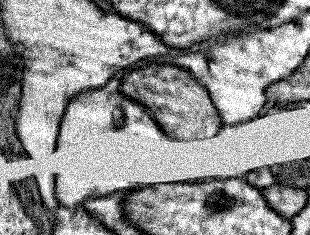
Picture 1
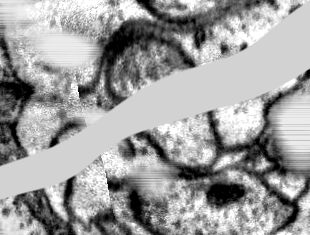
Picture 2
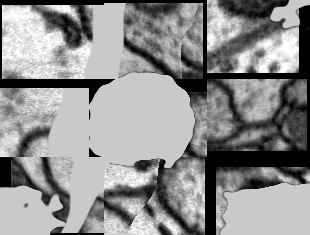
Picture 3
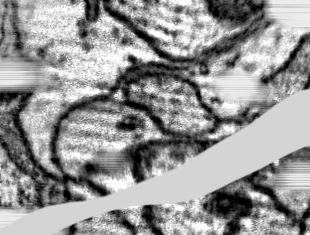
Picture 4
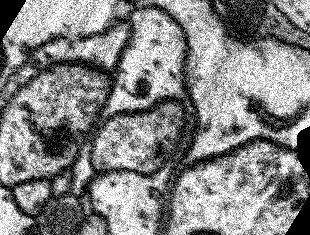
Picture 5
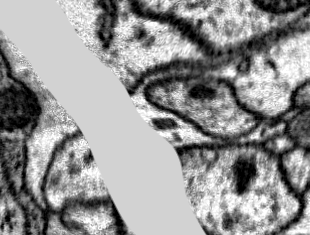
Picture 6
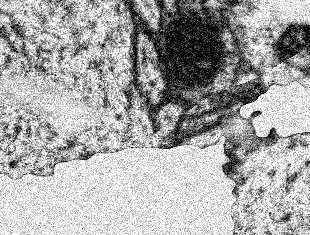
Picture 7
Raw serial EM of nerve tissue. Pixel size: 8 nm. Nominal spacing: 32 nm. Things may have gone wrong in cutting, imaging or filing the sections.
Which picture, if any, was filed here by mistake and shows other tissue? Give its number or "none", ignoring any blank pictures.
7

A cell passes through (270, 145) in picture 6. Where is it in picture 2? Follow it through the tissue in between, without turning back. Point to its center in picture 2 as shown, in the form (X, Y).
(259, 164)

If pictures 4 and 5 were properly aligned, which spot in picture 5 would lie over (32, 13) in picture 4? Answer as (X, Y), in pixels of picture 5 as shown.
(300, 61)

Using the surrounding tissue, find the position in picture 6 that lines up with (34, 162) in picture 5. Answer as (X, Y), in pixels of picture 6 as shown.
(268, 186)

